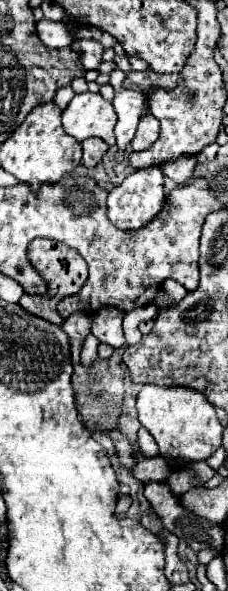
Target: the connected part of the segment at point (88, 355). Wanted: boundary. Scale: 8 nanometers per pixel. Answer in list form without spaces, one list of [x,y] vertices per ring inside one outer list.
[[[90,334],[86,340],[84,340],[84,346],[82,346],[82,354],[80,354],[80,358],[82,358],[82,364],[84,364],[84,368],[92,368],[92,364],[96,362],[96,358],[98,358],[98,352],[96,352],[96,348],[98,348],[98,340]]]

